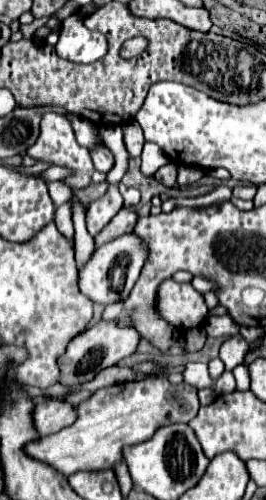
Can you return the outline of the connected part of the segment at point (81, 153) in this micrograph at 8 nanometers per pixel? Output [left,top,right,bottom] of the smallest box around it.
[26,113,94,189]

